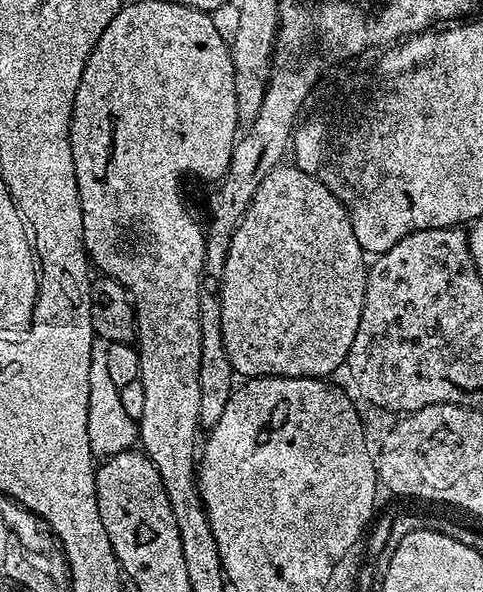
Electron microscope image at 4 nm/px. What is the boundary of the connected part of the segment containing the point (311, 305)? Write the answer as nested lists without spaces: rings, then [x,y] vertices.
[[[278,165],[274,167],[263,181],[259,181],[259,189],[255,189],[255,197],[245,215],[238,223],[231,237],[229,254],[225,257],[225,272],[221,282],[221,328],[223,329],[223,345],[227,349],[227,357],[231,361],[234,372],[241,377],[268,377],[270,375],[290,375],[296,379],[316,379],[329,377],[332,371],[342,370],[349,358],[351,341],[355,341],[355,329],[359,329],[359,317],[363,313],[363,297],[365,296],[365,276],[367,274],[367,253],[355,241],[355,229],[351,229],[349,212],[338,196],[334,195],[325,180],[317,175],[309,175],[295,165]]]

